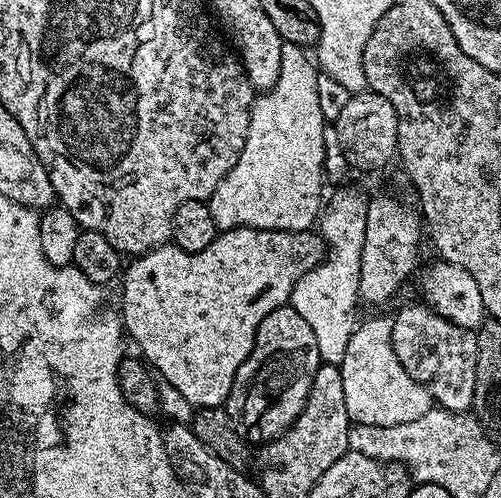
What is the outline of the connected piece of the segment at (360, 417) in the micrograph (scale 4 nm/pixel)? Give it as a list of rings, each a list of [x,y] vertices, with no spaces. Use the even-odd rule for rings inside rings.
[[[365,320],[358,323],[351,334],[351,342],[347,342],[347,350],[343,354],[340,370],[343,374],[343,395],[347,397],[347,414],[353,424],[366,424],[367,426],[399,426],[400,423],[412,422],[420,418],[434,407],[435,401],[429,391],[415,378],[403,370],[399,358],[393,349],[391,334],[393,333],[393,320]]]

